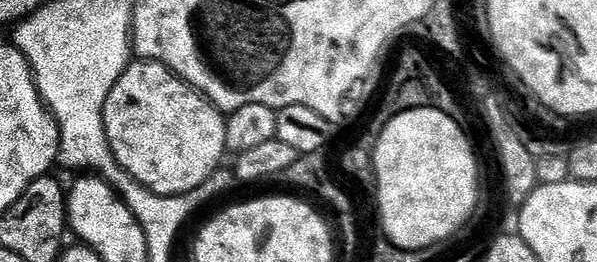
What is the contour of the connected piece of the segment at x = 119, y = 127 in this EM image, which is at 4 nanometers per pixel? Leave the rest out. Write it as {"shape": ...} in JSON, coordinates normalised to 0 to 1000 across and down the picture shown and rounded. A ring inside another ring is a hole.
{"shape":[[[221,240],[209,263],[208,282],[198,302],[198,317],[191,317],[191,332],[184,347],[184,363],[178,378],[178,408],[174,412],[174,496],[181,519],[181,553],[188,565],[191,607],[203,637],[213,653],[226,691],[245,710],[255,737],[263,737],[273,752],[296,752],[307,737],[317,737],[327,721],[337,718],[347,695],[357,660],[370,641],[369,611],[379,599],[375,550],[379,546],[379,485],[375,481],[379,447],[367,416],[360,416],[342,382],[327,344],[315,336],[300,298],[290,290],[288,275],[275,248],[260,240]]]}

